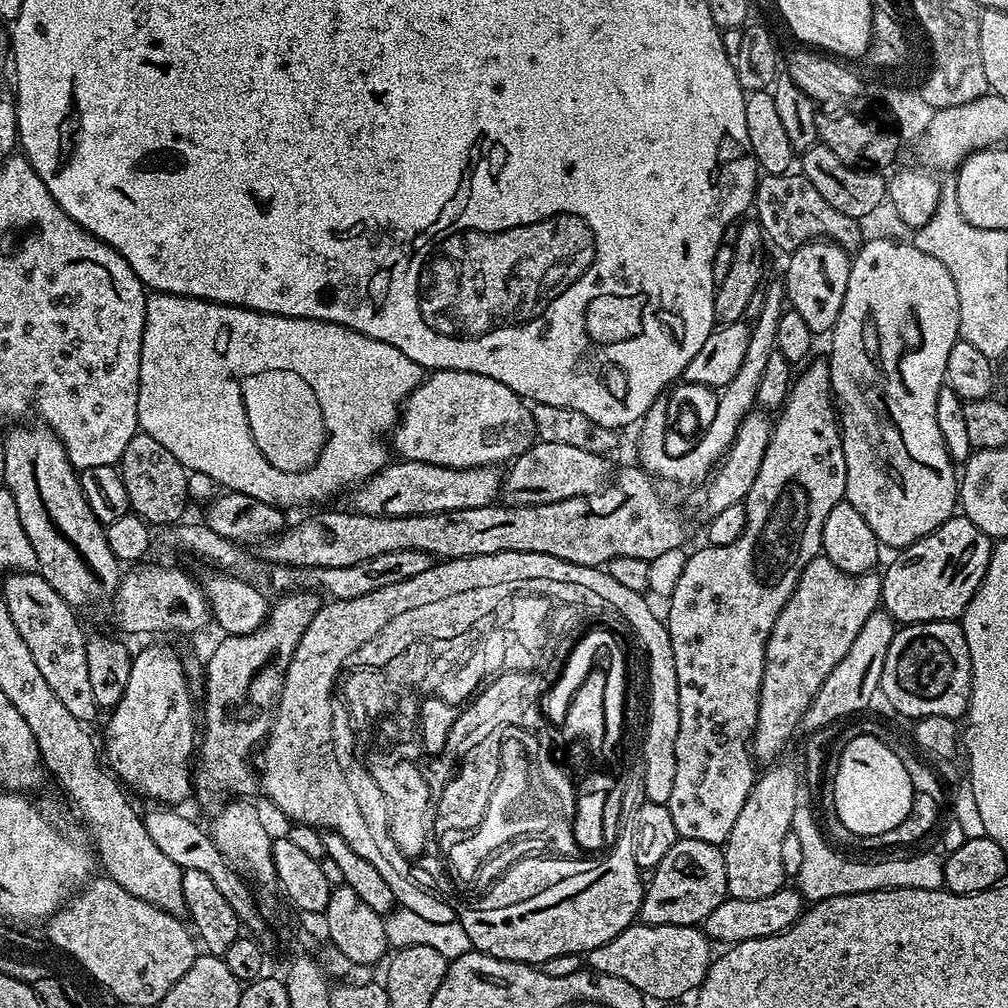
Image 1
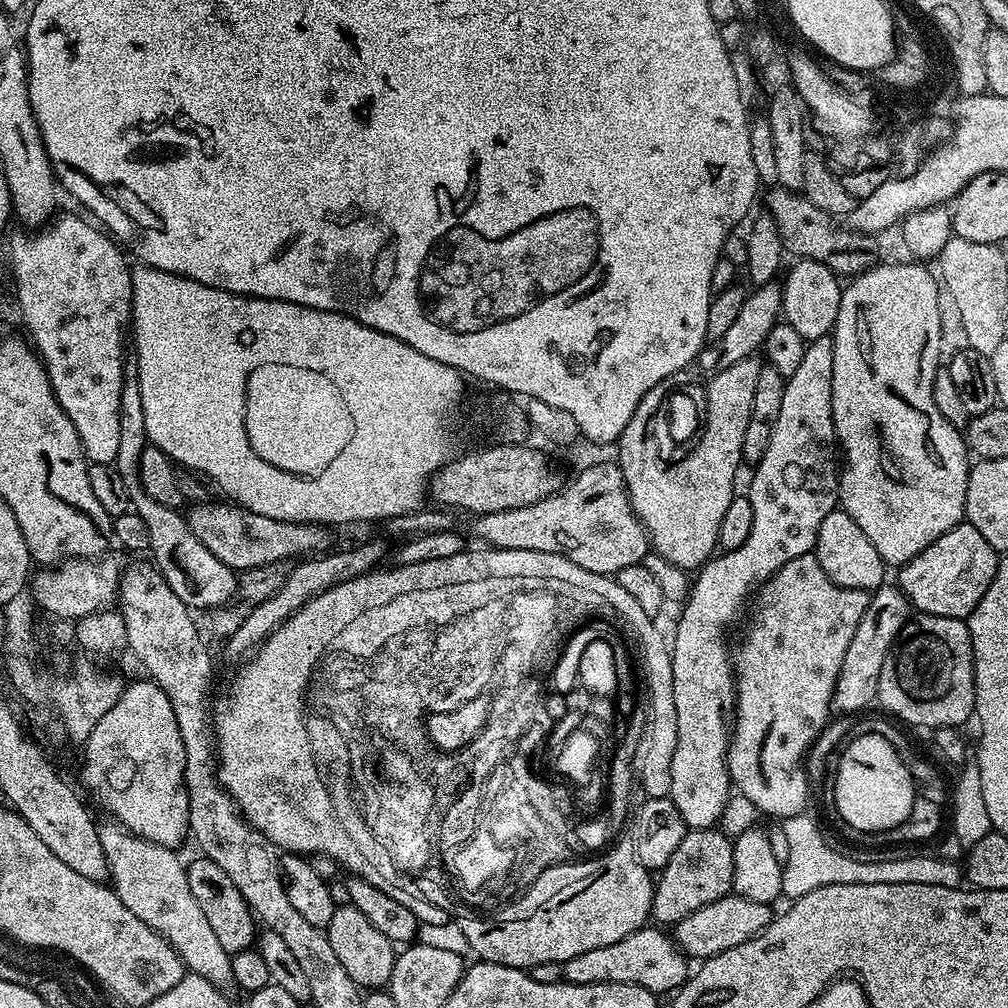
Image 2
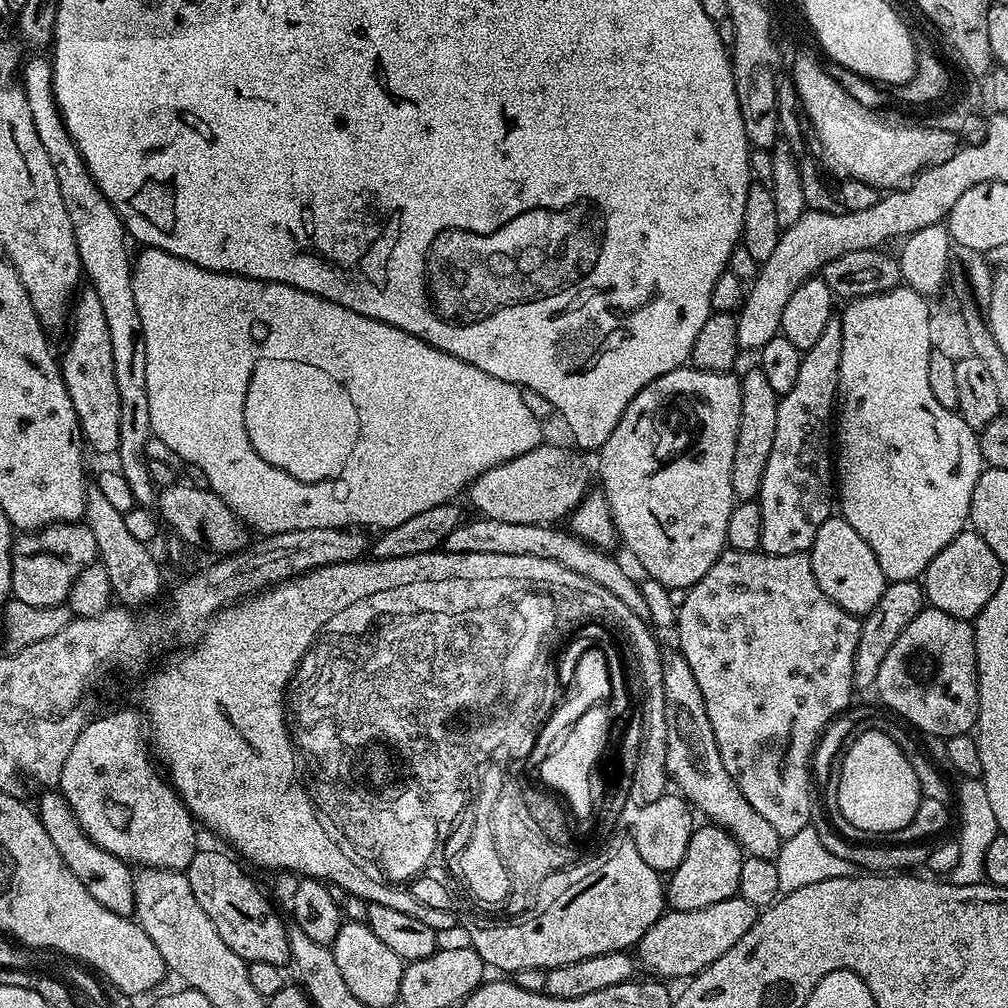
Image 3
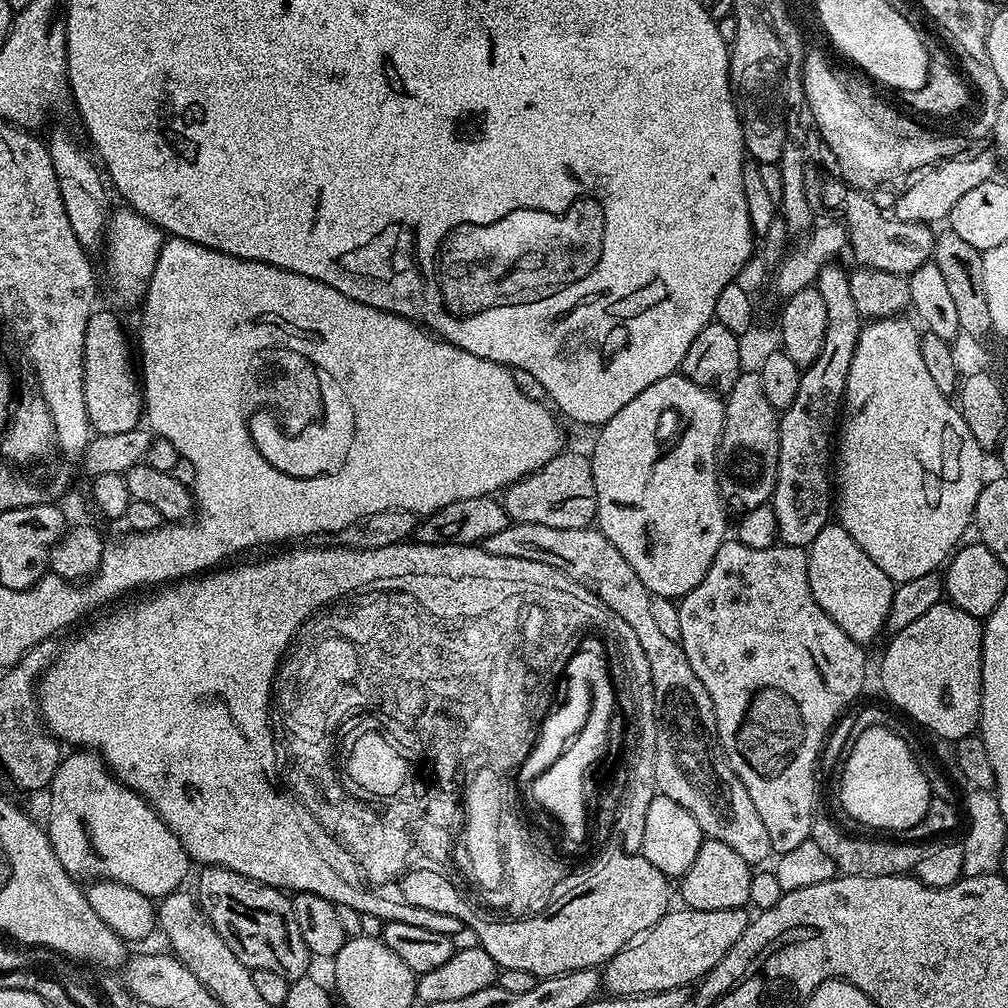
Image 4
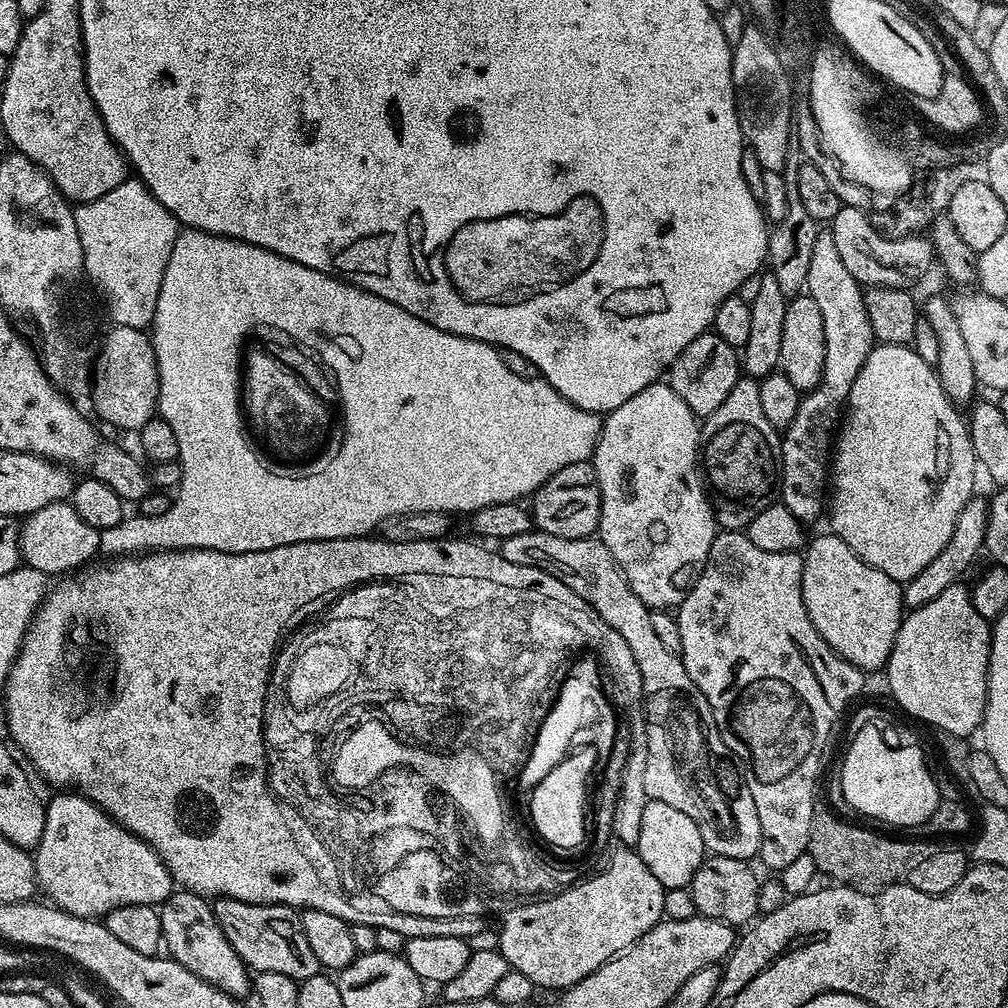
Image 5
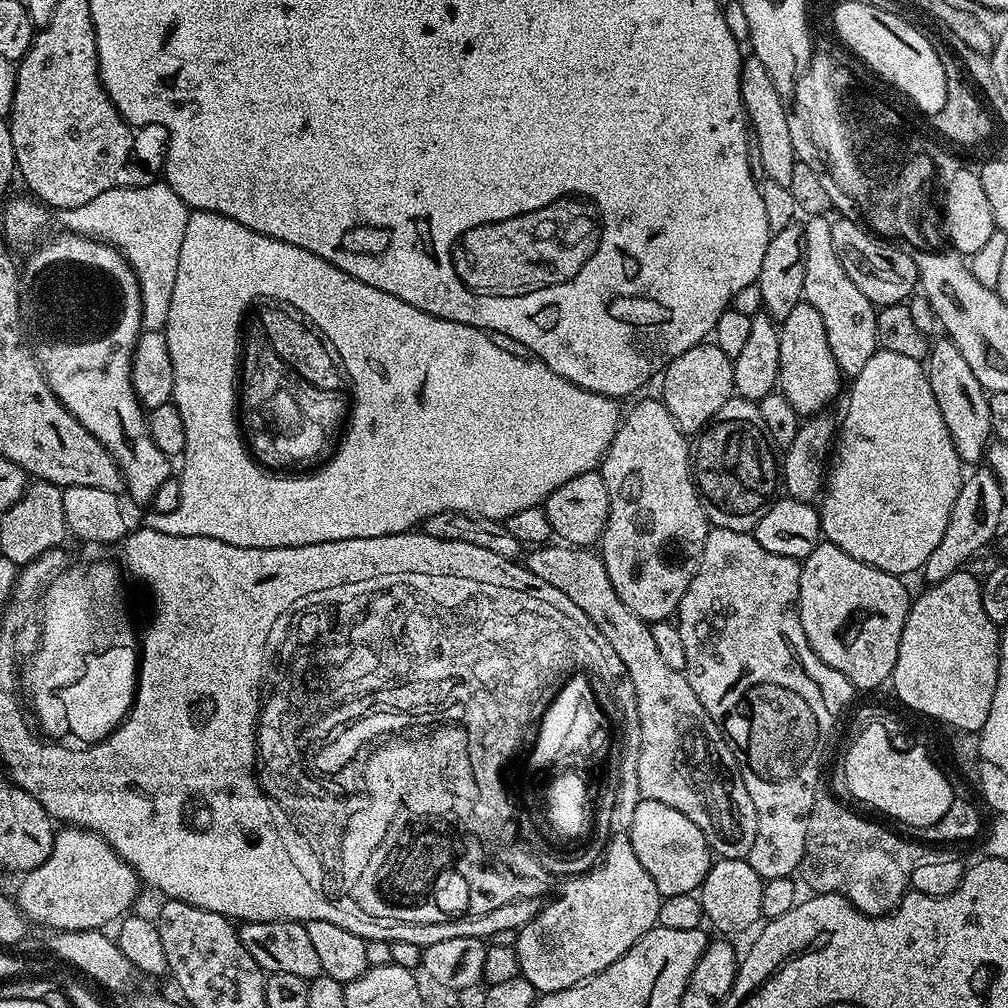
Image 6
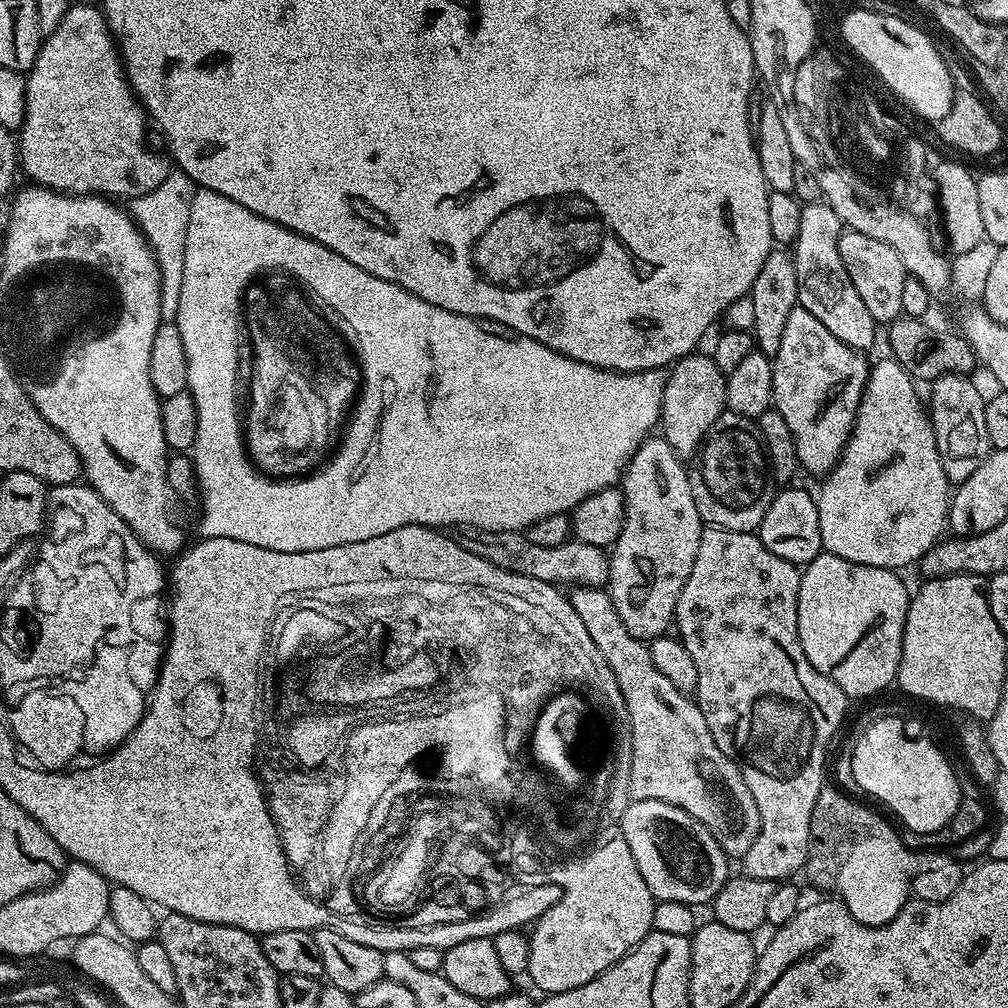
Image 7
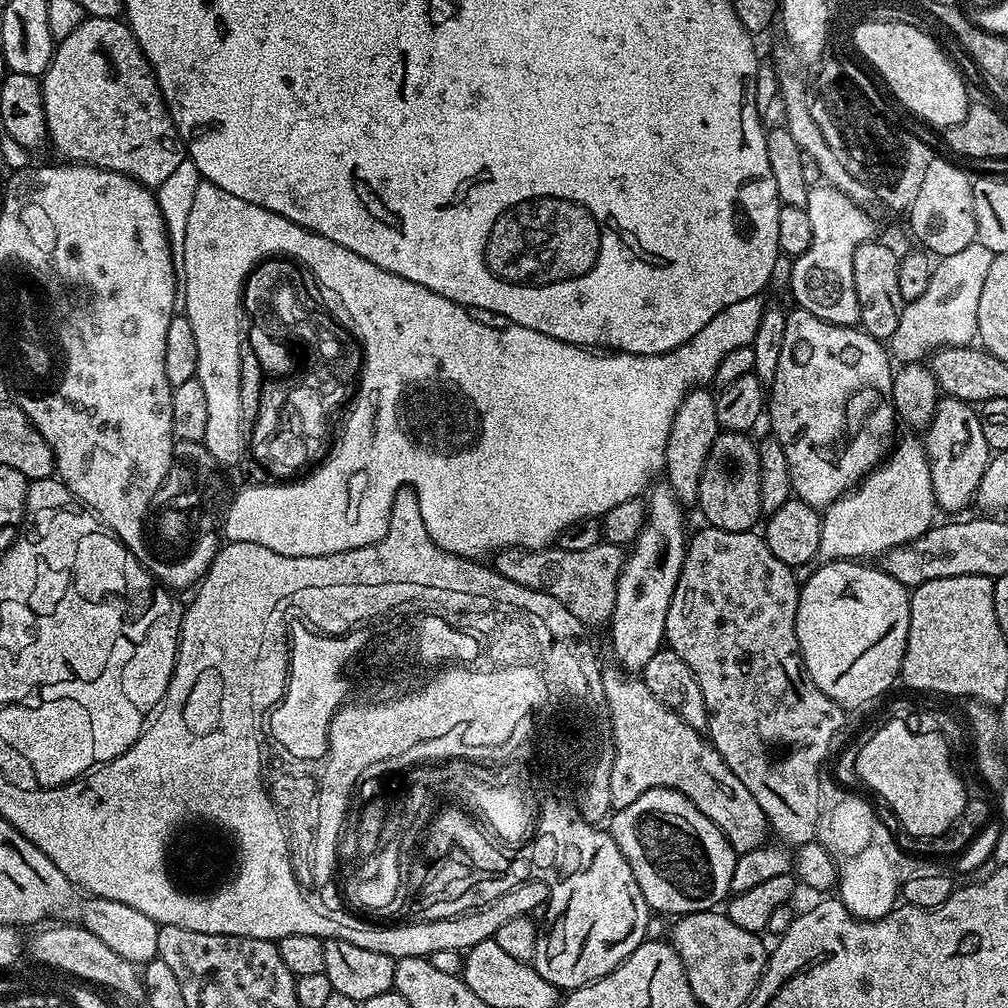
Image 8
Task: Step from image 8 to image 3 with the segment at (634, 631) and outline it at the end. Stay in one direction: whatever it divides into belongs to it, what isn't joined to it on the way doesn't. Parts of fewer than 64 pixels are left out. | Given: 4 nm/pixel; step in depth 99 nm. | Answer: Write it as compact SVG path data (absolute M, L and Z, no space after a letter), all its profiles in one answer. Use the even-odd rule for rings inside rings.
M685 366L676 368L670 374L662 374L662 378L654 378L644 389L640 391L626 406L622 418L618 418L618 426L614 426L614 434L606 438L606 442L598 449L600 456L600 476L598 472L598 484L604 493L606 502L610 506L610 514L614 518L616 535L621 545L632 551L632 556L645 568L647 579L662 582L662 586L667 588L683 588L685 590L693 588L697 582L714 566L716 559L726 550L728 539L726 538L726 525L730 523L730 514L734 497L732 494L732 467L734 466L734 446L738 438L738 426L742 418L742 390L740 389L741 377L732 372L711 372L701 368ZM680 411L680 416L684 419L684 428L676 432L676 428L668 419L672 412Z

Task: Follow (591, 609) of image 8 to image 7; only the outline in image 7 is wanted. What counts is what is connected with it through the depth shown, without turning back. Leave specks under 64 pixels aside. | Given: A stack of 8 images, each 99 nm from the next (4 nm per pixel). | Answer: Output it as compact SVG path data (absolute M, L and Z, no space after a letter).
M481 528L459 529L454 539L462 550L470 550L470 554L478 554L478 558L486 558L494 566L502 570L517 572L530 578L538 578L547 584L557 586L579 586L582 588L604 588L608 583L609 553L598 546L590 546L586 542L569 538L562 546L534 546L525 538L523 531L482 530Z

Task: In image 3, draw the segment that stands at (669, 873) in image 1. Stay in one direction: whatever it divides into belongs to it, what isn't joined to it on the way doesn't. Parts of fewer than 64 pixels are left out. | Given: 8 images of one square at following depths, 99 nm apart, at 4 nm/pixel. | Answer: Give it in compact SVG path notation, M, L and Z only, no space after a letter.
M711 822L693 827L690 846L686 846L686 858L666 880L666 904L671 911L689 912L714 906L726 898L737 895L742 878L742 862L746 853L739 842L724 828L718 828Z

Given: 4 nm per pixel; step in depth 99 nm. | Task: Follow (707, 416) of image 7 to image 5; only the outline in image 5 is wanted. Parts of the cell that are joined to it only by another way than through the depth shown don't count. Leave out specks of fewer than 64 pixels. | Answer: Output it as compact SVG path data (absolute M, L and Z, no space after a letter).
M715 331L703 332L686 350L682 350L680 357L673 362L666 373L666 383L690 406L690 410L698 418L706 418L726 402L726 394L734 390L734 386L742 378L742 360L737 349L730 346L730 342L722 342Z

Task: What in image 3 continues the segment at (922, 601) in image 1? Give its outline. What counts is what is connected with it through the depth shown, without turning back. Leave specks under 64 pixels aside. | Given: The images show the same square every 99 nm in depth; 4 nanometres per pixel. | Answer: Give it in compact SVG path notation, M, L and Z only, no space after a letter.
M965 530L954 537L950 546L942 546L942 550L934 554L930 566L926 566L922 577L924 598L931 607L972 622L986 602L994 598L994 590L998 590L998 582L1002 582L1005 575L1005 565L990 550L990 546L976 531Z

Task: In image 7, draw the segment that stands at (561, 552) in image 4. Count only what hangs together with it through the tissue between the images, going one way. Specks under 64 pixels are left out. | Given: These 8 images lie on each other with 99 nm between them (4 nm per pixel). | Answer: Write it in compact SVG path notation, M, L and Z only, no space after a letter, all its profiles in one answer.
M576 586L571 589L570 599L574 606L574 614L578 614L578 618L582 618L582 626L586 626L586 634L590 634L590 638L594 641L594 646L598 646L602 658L606 658L610 670L614 672L614 678L618 680L618 690L622 692L622 698L626 704L630 751L632 754L630 770L626 774L628 778L629 801L657 800L658 802L666 802L670 806L678 806L682 810L686 810L686 814L690 814L690 818L702 822L702 826L706 826L706 830L710 830L714 842L718 842L718 846L723 850L725 856L729 858L735 858L735 856L736 858L742 858L746 854L746 850L750 850L750 846L754 846L754 838L758 838L760 819L758 818L758 806L754 806L754 794L750 794L750 790L742 778L739 763L733 760L732 757L722 754L722 750L718 750L718 746L714 742L714 734L710 734L710 726L706 726L706 718L695 699L689 693L678 690L664 674L659 673L658 669L652 664L648 644L645 641L634 638L630 634L630 630L626 630L626 626L622 626L622 618L618 618L618 614L614 610L614 602L604 588L582 588Z

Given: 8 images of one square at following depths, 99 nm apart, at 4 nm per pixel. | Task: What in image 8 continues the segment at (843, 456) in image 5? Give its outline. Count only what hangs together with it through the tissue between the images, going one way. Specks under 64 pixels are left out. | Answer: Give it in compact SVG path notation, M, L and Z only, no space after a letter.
M908 436L900 445L897 443L851 491L844 493L833 504L823 509L820 518L822 538L819 555L824 556L825 561L859 561L861 558L872 558L868 556L879 558L894 546L909 544L914 542L914 538L926 534L926 530L933 527L936 515L938 509L934 498L934 486L930 482L928 455L924 453L924 445L917 437L915 440L914 437Z

